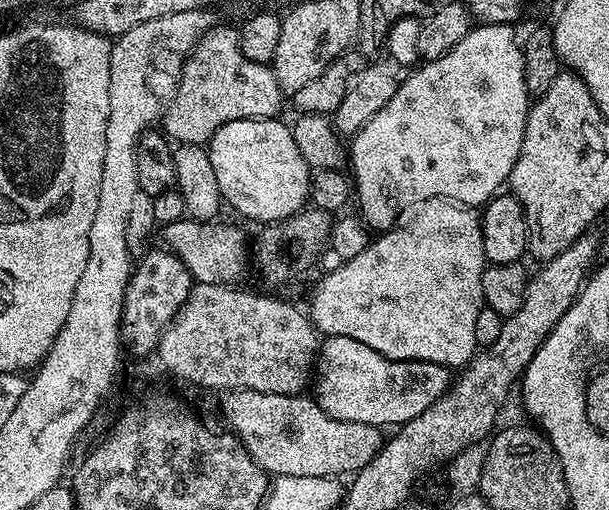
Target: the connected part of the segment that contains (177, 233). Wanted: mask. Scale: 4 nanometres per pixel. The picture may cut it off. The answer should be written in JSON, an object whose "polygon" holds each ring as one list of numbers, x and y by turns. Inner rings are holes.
{"polygon":[[185,218,163,225,163,243,186,262,193,281,197,284,236,282,244,272,244,259,250,252,244,249,244,232,232,224,208,222]]}

